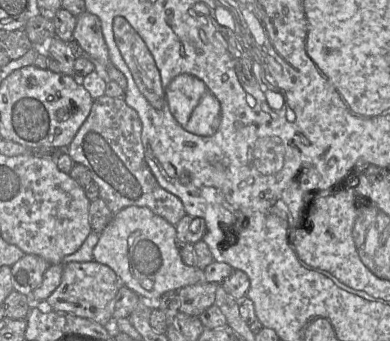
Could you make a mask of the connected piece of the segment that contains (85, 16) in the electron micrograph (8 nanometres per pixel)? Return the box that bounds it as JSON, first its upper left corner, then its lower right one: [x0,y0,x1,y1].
[73,11,126,91]

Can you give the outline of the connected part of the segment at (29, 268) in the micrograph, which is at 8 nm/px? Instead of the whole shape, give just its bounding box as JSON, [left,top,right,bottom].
[11,254,50,296]

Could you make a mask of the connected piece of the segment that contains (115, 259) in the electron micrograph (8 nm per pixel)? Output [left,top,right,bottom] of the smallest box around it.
[93,206,202,303]

